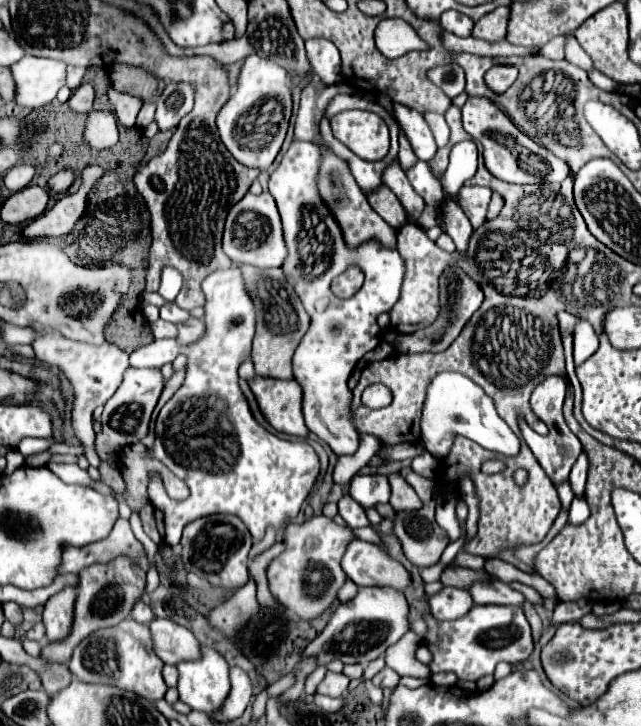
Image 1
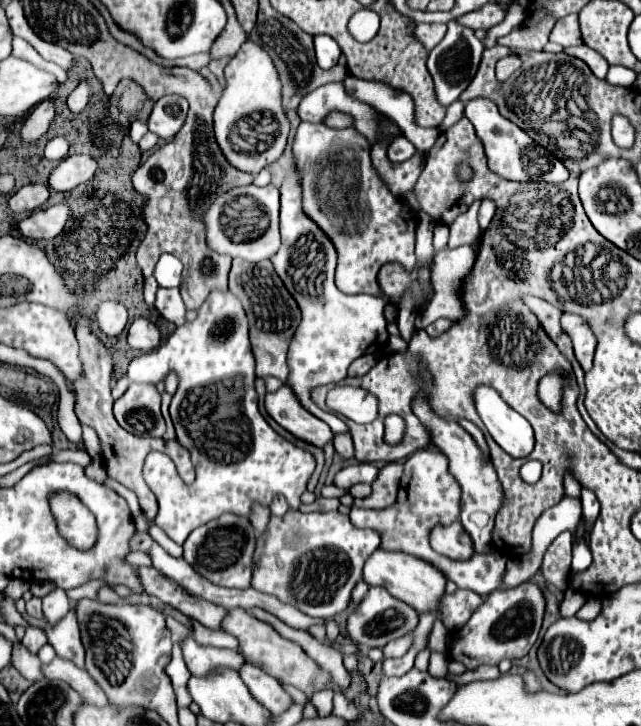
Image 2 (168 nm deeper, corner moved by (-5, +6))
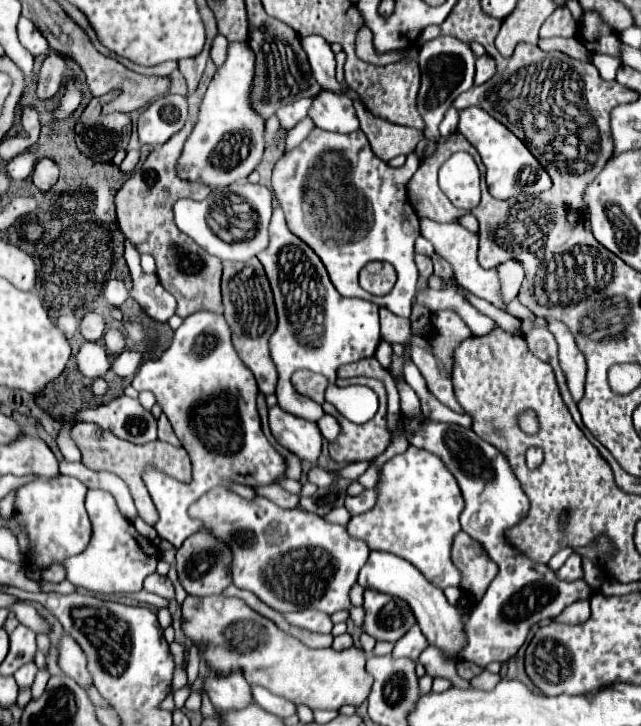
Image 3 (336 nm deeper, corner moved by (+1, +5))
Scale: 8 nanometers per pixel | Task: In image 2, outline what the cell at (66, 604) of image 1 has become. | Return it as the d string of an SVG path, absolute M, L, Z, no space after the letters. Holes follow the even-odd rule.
M23 598L16 601L16 607L26 621L35 627L41 627L45 631L49 643L53 645L53 649L59 657L65 657L65 659L73 661L75 665L83 667L85 649L83 649L81 639L79 639L79 625L77 625L77 617L75 617L75 607L71 607L71 611L55 625L51 625L47 619L29 617L25 611Z

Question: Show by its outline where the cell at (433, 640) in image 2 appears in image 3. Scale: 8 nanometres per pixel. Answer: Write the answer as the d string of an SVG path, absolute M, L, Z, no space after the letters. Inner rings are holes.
M429 646L429 648L419 656L419 662L425 666L425 670L427 670L433 678L437 678L437 676L449 678L449 680L453 682L453 686L459 686L459 688L469 688L469 686L471 686L469 681L459 678L453 660L447 660L447 658L443 656L443 652L441 652L439 648L435 648L435 646Z

